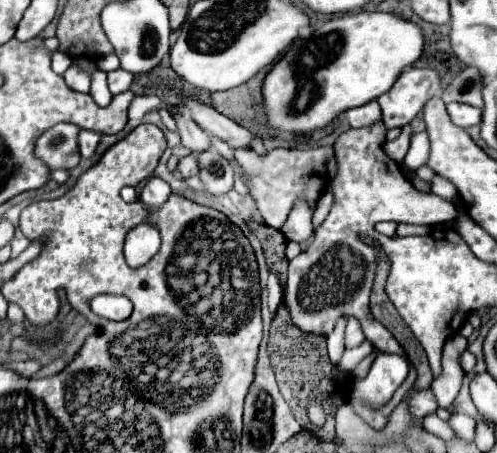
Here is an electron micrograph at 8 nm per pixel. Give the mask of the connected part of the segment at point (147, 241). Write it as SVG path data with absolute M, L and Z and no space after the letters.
M143 222L129 230L129 234L125 238L123 254L130 267L138 268L157 254L159 246L161 246L159 230L151 222Z

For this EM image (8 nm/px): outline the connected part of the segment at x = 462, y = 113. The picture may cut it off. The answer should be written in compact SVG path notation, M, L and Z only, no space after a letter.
M451 102L451 104L447 104L447 112L451 116L451 122L461 128L469 128L469 126L475 126L481 122L481 110L475 106Z

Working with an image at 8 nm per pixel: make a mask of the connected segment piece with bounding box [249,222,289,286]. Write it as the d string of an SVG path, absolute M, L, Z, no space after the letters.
M257 222L249 224L249 230L261 240L263 246L263 254L269 266L269 272L279 276L281 286L285 286L287 280L287 256L285 256L285 246L287 246L287 238L281 234L281 230L275 230L271 226L263 226Z

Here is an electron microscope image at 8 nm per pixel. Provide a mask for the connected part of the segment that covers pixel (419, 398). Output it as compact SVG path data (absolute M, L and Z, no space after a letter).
M431 388L426 390L417 390L415 392L415 406L413 407L413 417L424 417L438 409L438 404Z

